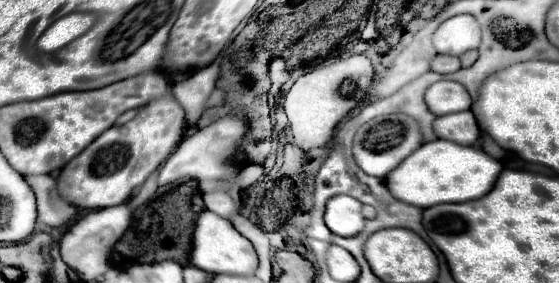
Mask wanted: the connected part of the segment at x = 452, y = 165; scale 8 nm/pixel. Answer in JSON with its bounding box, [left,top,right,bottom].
[386,140,502,208]

